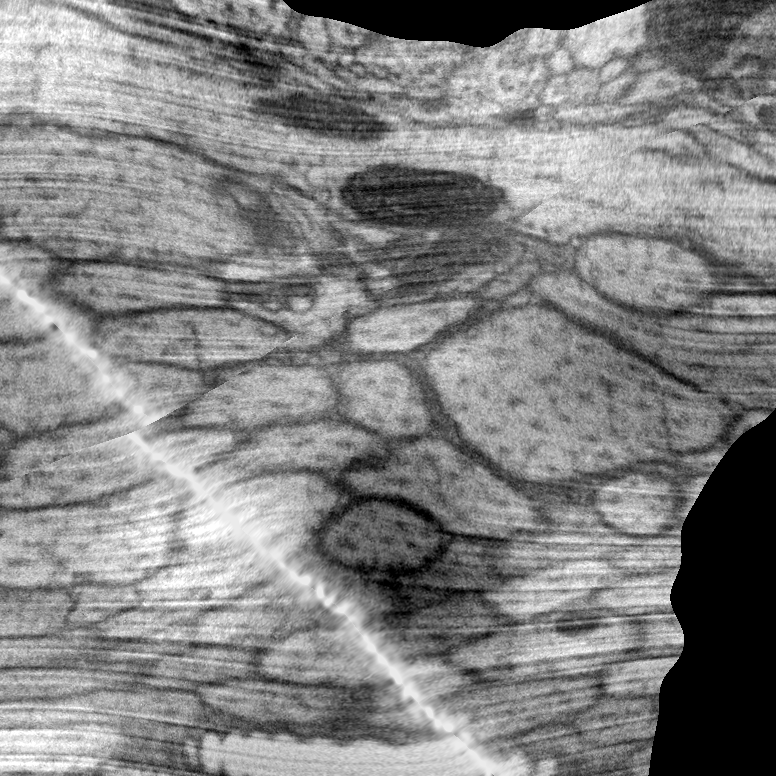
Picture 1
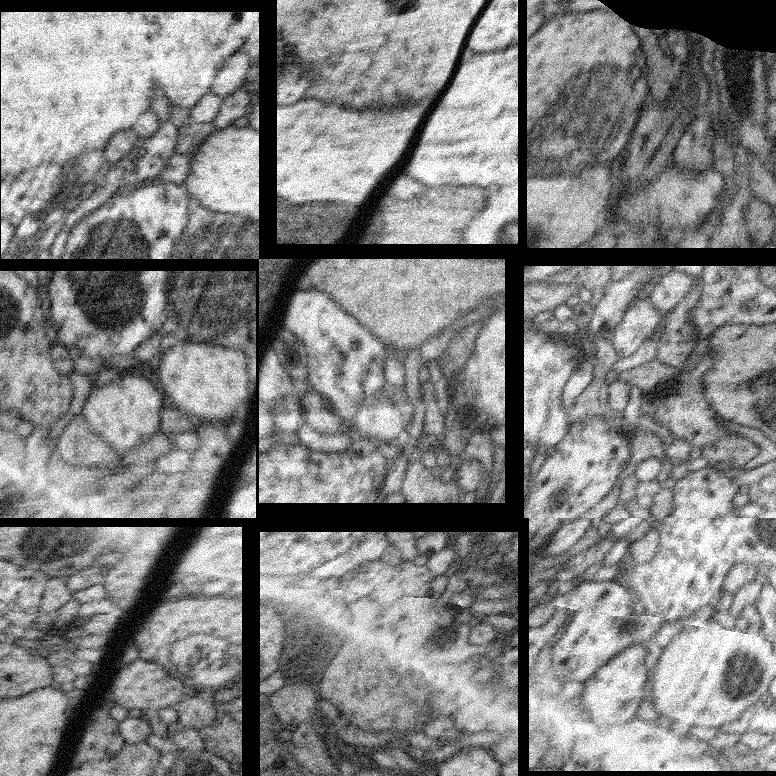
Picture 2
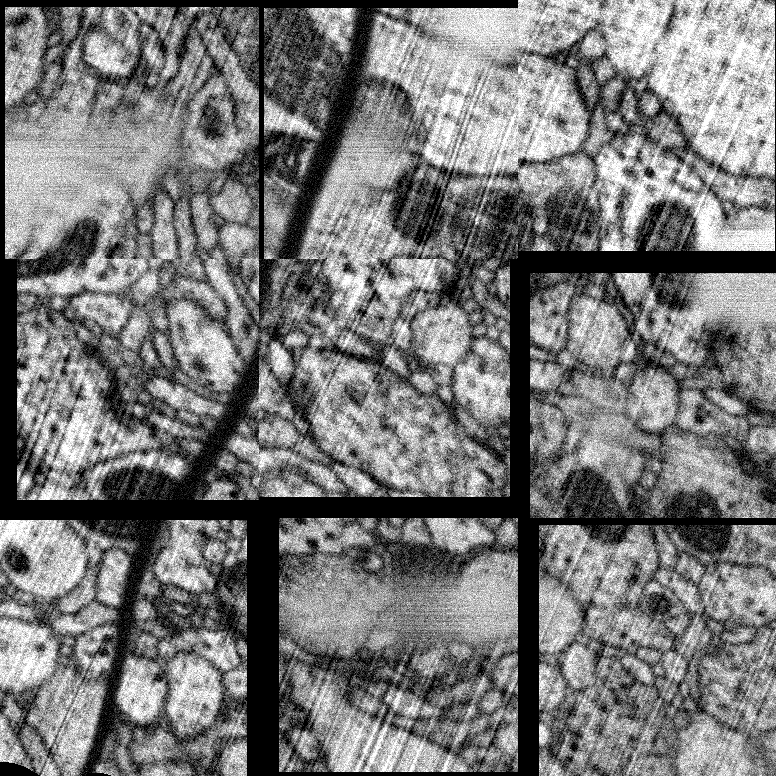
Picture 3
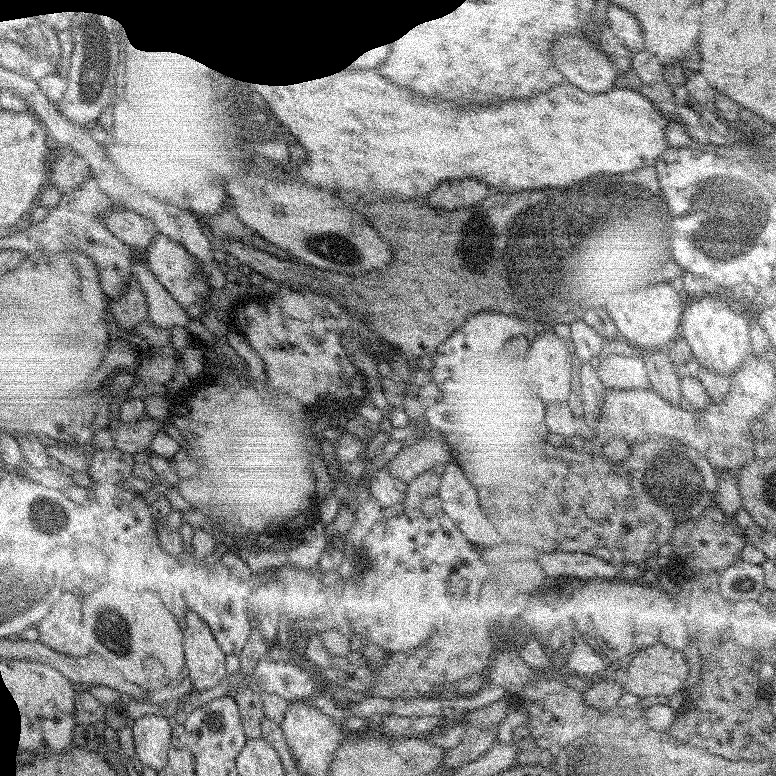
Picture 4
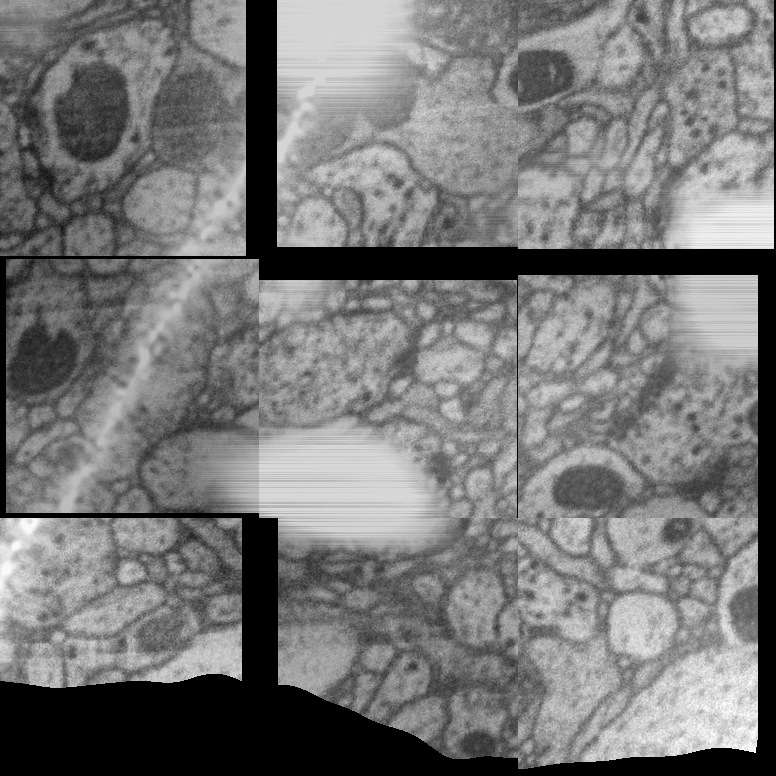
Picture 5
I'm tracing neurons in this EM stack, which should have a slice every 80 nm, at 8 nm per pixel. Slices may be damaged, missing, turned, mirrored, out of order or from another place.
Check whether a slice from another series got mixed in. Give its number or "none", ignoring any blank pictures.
1

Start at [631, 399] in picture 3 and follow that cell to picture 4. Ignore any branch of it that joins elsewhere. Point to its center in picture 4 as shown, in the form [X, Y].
[715, 335]

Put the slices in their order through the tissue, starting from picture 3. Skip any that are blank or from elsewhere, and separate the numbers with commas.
3, 5, 2, 4

